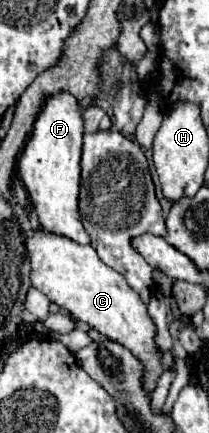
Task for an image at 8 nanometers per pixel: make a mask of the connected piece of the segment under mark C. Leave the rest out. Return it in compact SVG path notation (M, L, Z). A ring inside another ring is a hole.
M25 232L25 242L31 260L31 282L51 302L67 310L75 320L87 322L105 338L125 346L143 364L143 388L151 394L157 388L159 376L165 372L161 358L163 350L155 344L155 322L151 320L141 296L131 290L121 274L105 266L93 246L81 246L69 238L49 232Z

